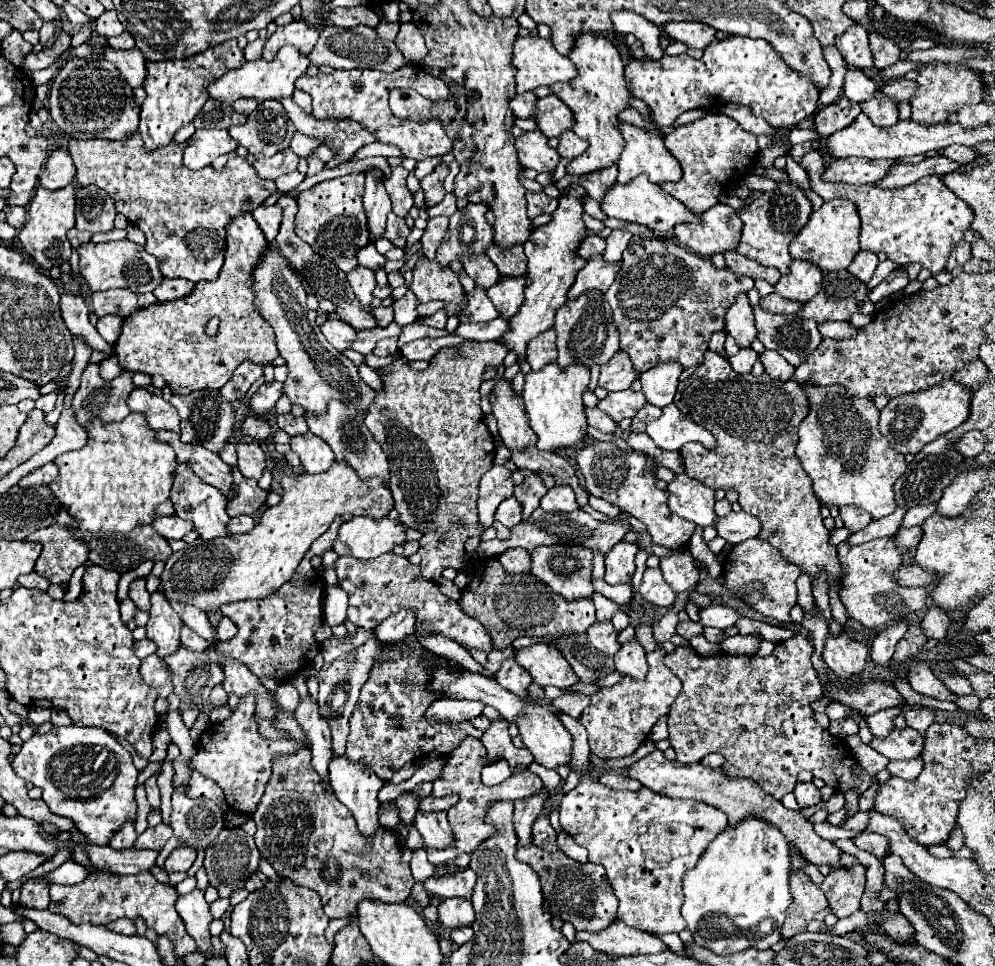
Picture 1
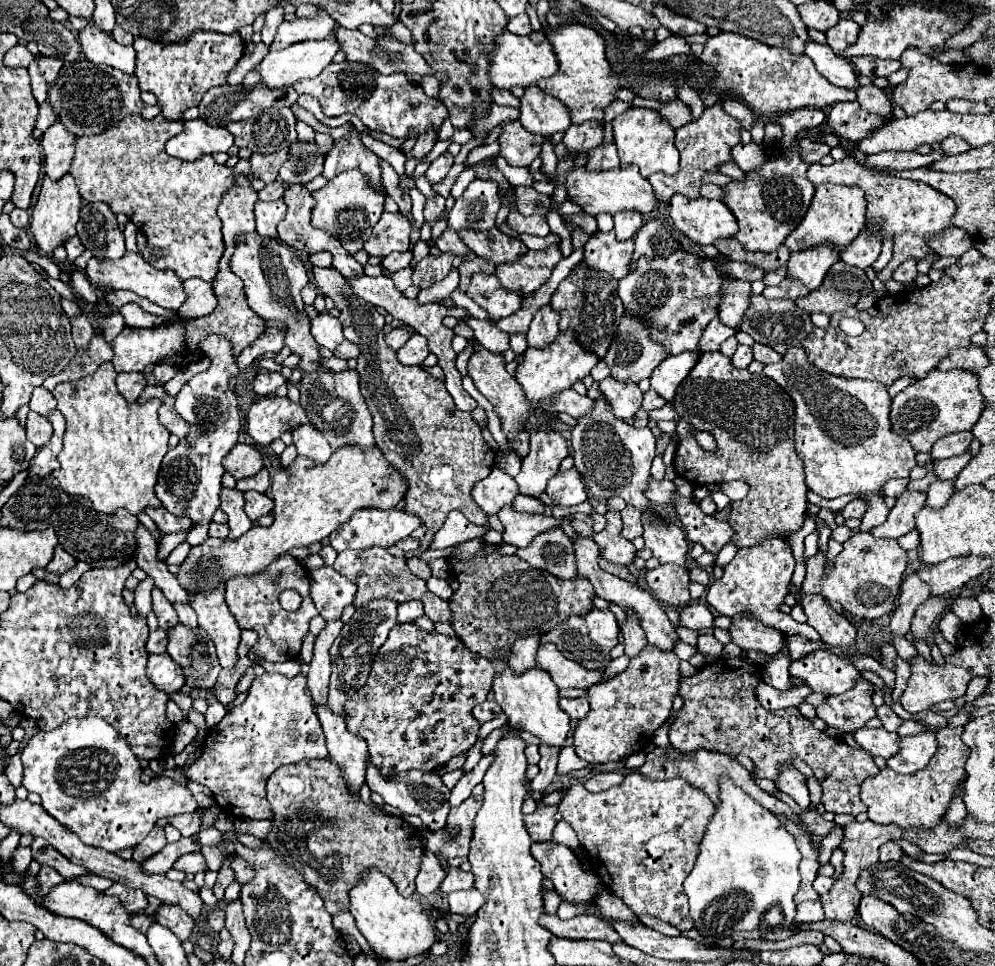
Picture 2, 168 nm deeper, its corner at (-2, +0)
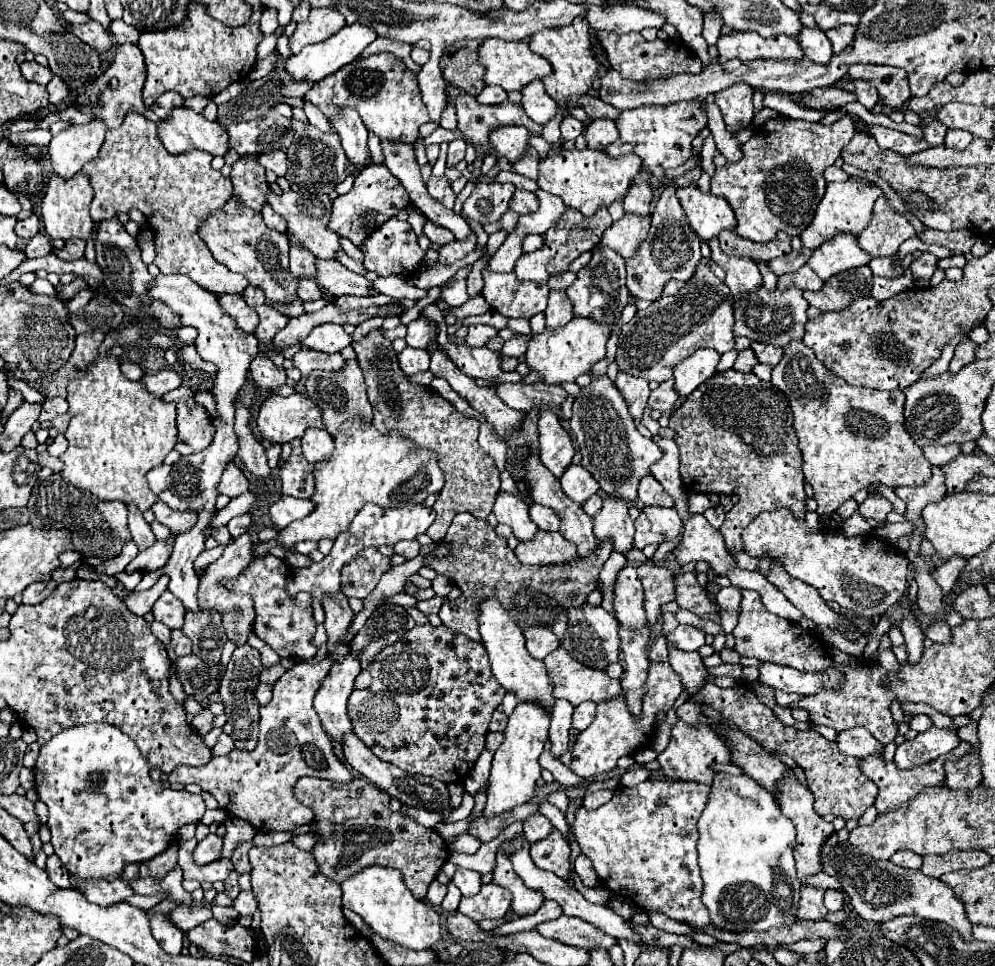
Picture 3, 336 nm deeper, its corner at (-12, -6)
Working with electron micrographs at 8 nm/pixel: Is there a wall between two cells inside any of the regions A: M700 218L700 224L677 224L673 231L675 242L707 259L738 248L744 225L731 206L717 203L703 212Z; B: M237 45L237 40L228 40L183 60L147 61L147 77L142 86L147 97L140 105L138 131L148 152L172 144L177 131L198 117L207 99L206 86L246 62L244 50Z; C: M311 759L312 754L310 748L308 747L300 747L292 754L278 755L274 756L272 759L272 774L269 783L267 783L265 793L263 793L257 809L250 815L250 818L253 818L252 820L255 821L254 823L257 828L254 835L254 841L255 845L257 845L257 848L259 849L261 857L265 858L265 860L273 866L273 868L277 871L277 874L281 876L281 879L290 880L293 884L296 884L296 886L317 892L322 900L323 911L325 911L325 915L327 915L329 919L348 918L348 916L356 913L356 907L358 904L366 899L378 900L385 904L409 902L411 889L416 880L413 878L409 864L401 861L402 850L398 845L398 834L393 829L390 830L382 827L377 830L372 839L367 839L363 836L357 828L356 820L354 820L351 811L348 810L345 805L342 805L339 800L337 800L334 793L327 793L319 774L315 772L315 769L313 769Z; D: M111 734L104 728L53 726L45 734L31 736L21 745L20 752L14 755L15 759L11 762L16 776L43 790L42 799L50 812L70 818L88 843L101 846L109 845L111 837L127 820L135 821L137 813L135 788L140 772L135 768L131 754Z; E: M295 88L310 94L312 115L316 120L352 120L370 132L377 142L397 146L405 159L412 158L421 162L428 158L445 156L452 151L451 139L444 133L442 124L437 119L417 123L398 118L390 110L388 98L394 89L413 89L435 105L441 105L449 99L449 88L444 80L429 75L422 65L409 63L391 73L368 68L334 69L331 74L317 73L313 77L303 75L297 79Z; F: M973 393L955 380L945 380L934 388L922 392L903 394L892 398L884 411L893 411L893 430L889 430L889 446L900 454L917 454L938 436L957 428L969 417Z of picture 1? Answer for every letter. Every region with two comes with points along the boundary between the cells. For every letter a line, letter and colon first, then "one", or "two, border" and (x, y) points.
A: one
B: one
C: one
D: one
E: one
F: one

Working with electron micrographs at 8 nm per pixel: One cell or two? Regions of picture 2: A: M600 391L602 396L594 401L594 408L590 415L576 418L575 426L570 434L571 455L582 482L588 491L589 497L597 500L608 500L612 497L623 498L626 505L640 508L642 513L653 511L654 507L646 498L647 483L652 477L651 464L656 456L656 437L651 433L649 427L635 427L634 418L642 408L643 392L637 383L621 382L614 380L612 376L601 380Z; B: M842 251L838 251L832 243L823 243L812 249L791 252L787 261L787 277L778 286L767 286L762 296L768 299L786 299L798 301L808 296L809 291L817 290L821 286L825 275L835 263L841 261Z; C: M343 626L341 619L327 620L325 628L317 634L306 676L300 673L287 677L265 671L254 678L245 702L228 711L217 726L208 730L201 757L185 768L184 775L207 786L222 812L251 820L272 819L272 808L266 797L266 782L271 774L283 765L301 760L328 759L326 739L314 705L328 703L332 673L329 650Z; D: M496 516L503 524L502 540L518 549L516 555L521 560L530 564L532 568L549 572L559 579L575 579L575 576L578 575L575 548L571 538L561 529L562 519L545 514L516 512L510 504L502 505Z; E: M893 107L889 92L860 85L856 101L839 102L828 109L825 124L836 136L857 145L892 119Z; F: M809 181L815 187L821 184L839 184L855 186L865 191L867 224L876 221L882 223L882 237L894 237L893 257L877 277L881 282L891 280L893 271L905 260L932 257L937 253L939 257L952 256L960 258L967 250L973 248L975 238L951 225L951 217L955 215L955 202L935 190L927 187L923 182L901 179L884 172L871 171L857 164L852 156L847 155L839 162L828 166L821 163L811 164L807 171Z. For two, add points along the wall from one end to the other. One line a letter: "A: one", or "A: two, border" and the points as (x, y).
A: two, border (603, 395), (614, 415), (627, 422), (632, 422)
B: two, border (787, 276), (798, 279), (809, 290)
C: two, border (306, 676), (307, 689), (310, 692), (313, 705)
D: two, border (560, 527), (551, 527), (541, 531), (525, 547), (518, 549)
E: two, border (856, 101), (867, 111), (878, 115), (885, 121)
F: two, border (951, 225), (945, 227), (926, 241), (926, 244), (934, 252)

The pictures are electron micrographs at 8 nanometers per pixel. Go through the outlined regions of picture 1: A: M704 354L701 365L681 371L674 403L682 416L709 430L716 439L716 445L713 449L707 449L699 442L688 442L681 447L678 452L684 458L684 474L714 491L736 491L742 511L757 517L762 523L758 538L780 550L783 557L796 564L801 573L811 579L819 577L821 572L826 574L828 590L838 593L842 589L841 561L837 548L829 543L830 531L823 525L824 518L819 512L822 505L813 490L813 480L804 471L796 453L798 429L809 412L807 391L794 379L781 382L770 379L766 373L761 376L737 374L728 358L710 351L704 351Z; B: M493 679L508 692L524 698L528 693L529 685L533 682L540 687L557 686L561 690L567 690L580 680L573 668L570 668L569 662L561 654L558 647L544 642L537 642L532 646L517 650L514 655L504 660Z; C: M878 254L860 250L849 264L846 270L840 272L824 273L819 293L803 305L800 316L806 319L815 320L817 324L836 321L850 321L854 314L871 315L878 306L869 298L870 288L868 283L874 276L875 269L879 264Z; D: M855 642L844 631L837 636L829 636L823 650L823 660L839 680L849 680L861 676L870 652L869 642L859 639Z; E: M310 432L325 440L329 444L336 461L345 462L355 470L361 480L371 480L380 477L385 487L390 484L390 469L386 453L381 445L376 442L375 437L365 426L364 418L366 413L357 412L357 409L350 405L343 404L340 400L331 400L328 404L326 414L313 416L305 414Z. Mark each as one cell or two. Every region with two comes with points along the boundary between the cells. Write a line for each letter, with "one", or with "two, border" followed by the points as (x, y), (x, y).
A: one
B: two, border (514, 655), (513, 658), (530, 675), (533, 681)
C: two, border (846, 270), (857, 277), (867, 285)
D: one
E: one

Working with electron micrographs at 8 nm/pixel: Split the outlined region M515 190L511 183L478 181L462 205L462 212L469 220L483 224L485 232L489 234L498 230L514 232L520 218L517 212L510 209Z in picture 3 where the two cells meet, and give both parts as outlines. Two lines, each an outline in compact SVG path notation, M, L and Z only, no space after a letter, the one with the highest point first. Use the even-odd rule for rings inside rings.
M478 181L462 205L462 212L469 220L483 225L496 223L510 210L510 200L515 190L511 183Z
M507 210L500 221L496 223L491 223L484 225L485 232L493 234L498 230L506 230L506 232L514 232L517 229L517 224L519 223L520 215L517 214L514 210Z

